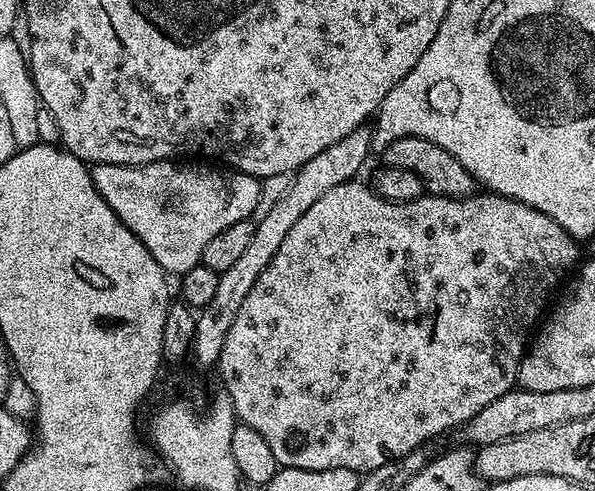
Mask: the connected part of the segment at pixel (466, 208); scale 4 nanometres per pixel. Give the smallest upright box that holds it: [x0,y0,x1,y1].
[216,180,579,472]

